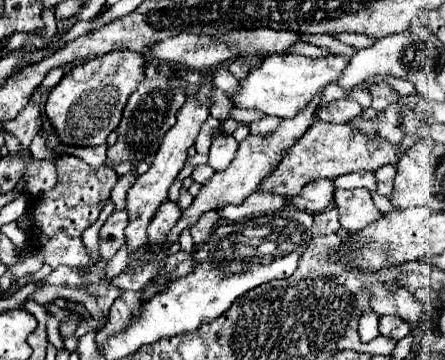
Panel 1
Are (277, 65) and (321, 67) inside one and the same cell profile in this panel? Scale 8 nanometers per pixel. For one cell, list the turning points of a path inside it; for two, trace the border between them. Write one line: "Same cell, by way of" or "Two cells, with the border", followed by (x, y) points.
Same cell, by way of (299, 69)

